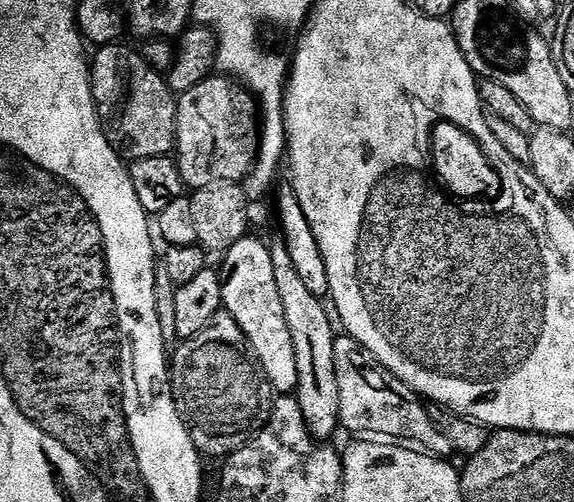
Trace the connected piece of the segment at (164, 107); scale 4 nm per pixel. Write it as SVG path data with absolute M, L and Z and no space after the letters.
M108 43L100 46L93 55L91 68L91 92L95 109L99 112L99 122L107 132L107 140L120 159L134 161L171 155L175 149L175 134L177 133L177 97L169 89L166 78L155 71L144 60L138 50L130 51L119 43Z

